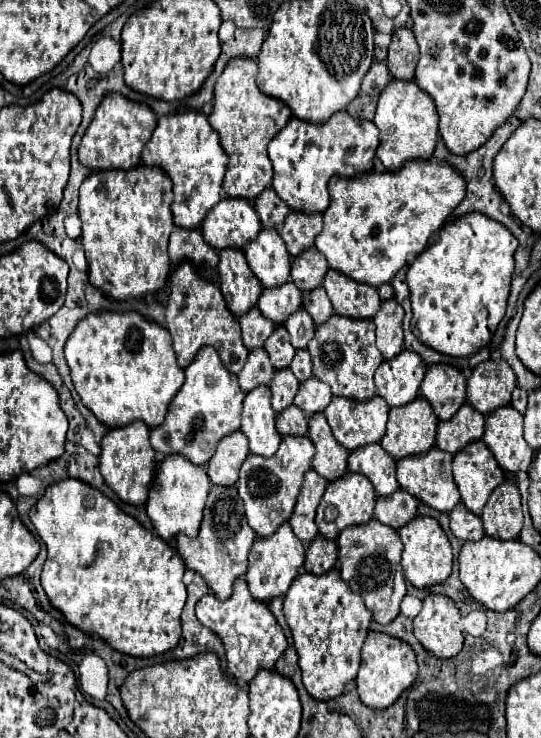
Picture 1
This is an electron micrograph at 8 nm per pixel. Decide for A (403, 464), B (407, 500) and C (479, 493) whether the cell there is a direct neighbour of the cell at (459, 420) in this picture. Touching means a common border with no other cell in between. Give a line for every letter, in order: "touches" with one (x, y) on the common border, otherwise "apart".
A: touches (443, 449)
B: apart
C: touches (466, 445)

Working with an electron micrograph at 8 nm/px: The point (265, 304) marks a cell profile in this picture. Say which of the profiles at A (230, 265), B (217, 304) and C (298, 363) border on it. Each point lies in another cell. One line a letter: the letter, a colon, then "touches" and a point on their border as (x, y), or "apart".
A: touches (258, 297)
B: apart
C: apart

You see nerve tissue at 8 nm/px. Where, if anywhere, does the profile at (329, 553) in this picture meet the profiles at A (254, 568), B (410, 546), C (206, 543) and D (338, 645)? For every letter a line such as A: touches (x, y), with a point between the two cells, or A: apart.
A: touches (305, 557)
B: apart
C: apart
D: touches (319, 574)

